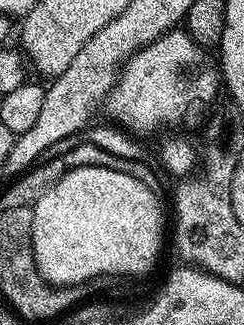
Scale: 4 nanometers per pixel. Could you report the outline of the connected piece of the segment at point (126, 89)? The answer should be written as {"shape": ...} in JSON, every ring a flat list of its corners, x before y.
{"shape":[[174,29,167,32,162,39,156,39,144,50,136,55,125,65,123,72,113,89,111,104,117,114,116,122,122,128,133,133,141,131,153,131,161,122,170,123,170,128,181,129,184,123,200,124,210,114,213,102,217,99,217,87,219,91,219,71,208,59,206,48,201,47,184,29]]}

